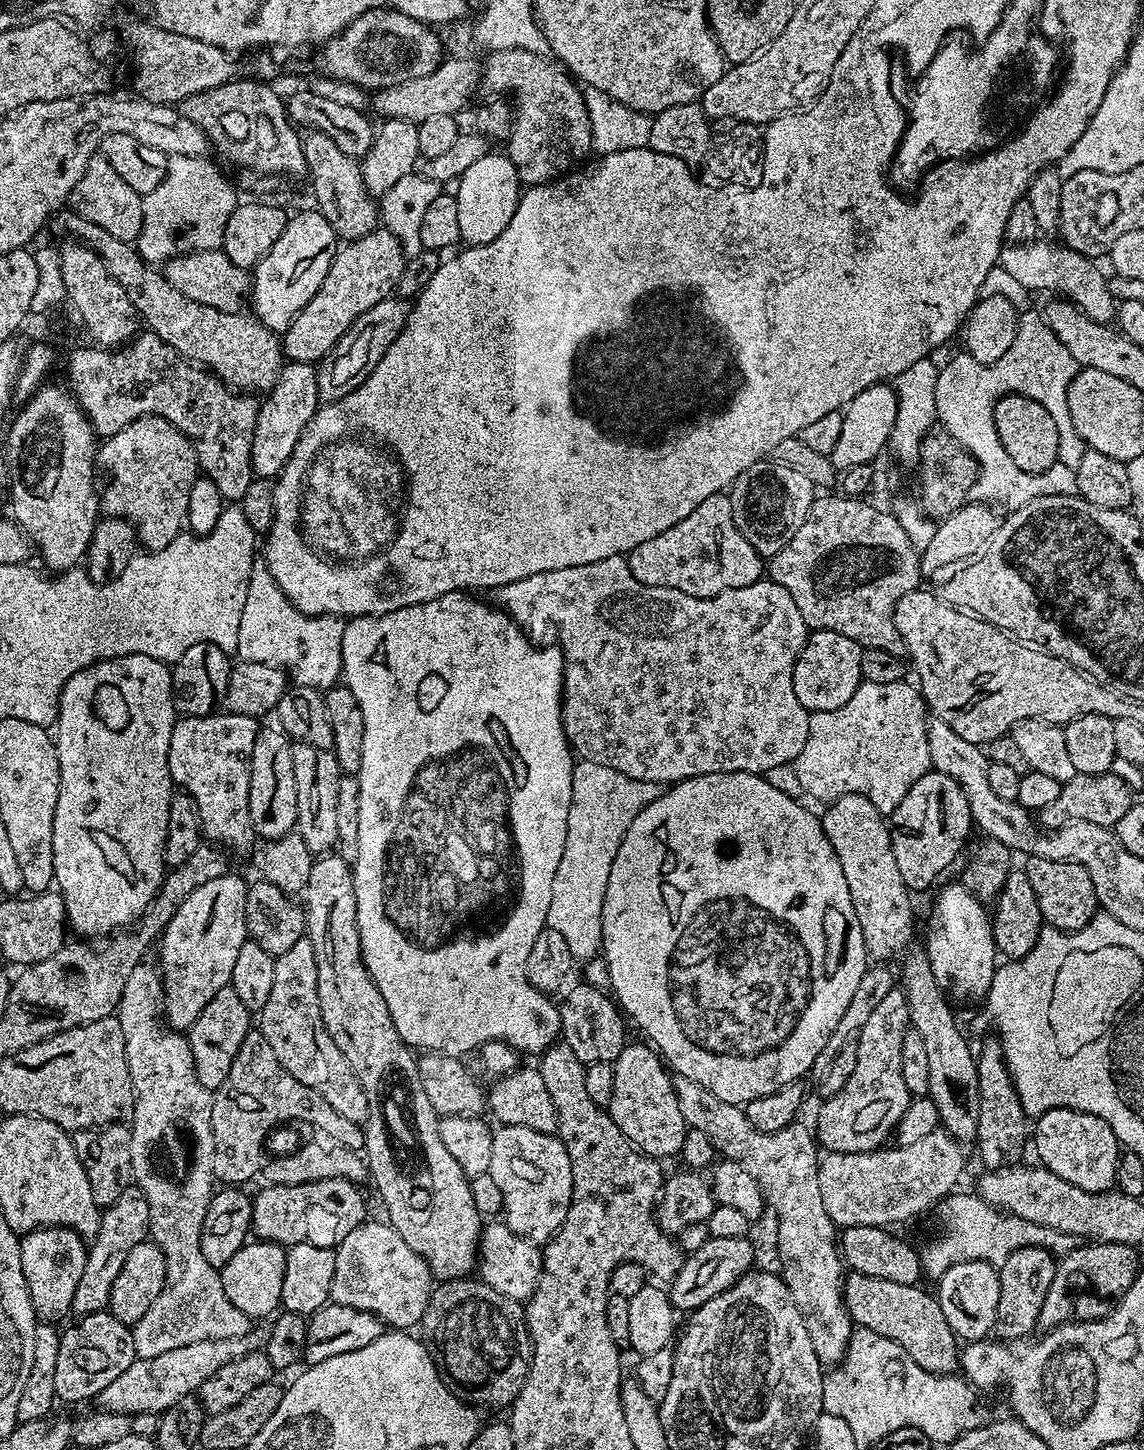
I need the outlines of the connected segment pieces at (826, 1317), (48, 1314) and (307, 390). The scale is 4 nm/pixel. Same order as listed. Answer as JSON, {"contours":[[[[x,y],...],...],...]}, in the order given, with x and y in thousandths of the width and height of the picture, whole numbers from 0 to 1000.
{"contours":[[[[597,743],[588,747],[588,755],[599,776],[622,788],[632,799],[649,804],[664,819],[670,832],[678,838],[678,861],[685,871],[684,882],[703,910],[714,939],[733,939],[745,922],[747,914],[738,903],[734,877],[736,867],[732,856],[727,856],[729,845],[715,823],[717,796],[711,780],[707,777],[705,779],[700,774],[691,774],[675,781],[659,779],[649,765],[624,757],[616,750]]],[[[34,846],[20,850],[17,856],[17,872],[21,886],[28,904],[36,911],[49,912],[49,910],[63,901],[65,887],[72,881],[72,873],[75,866],[75,858],[66,849],[55,846]]],[[[249,250],[245,254],[240,266],[234,268],[224,282],[220,325],[225,329],[240,330],[245,328],[253,313],[260,311],[262,308],[260,306],[264,305],[267,291],[271,291],[279,279],[275,253],[271,251]]]]}

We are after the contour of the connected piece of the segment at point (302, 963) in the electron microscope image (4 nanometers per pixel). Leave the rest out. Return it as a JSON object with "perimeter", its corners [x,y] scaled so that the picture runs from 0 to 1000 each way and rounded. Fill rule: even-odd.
{"perimeter":[[[267,647],[257,650],[257,652],[250,655],[250,658],[240,660],[240,663],[240,679],[236,680],[233,694],[229,694],[226,699],[226,711],[230,713],[236,724],[240,724],[245,734],[254,742],[274,750],[282,759],[292,763],[292,766],[295,766],[295,768],[299,768],[299,771],[306,771],[306,774],[317,776],[321,770],[320,756],[279,701],[272,650]]]}

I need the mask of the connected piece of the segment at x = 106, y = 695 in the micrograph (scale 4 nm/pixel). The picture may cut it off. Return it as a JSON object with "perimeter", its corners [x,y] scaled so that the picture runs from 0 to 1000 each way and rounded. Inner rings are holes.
{"perimeter":[[[114,451],[113,452],[104,452],[99,455],[87,455],[78,461],[68,462],[59,468],[52,477],[52,484],[47,500],[47,512],[52,539],[51,539],[51,548],[49,548],[47,564],[45,565],[45,606],[49,614],[55,621],[59,638],[62,642],[64,640],[70,645],[67,646],[87,646],[84,647],[91,647],[102,641],[108,641],[118,637],[130,622],[136,619],[136,613],[143,608],[145,603],[143,578],[147,559],[149,559],[149,550],[152,546],[146,521],[149,517],[149,503],[154,500],[155,496],[156,492],[150,483],[150,461],[142,455],[128,454],[128,451]]]}

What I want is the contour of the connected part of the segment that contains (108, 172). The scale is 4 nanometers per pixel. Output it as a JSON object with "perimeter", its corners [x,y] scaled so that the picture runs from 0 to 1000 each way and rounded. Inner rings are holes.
{"perimeter":[[[87,106],[75,112],[75,117],[72,117],[72,123],[65,128],[61,136],[61,143],[76,153],[87,156],[101,164],[113,167],[120,166],[125,153],[125,137],[123,133],[114,131],[110,126],[93,109]]]}

